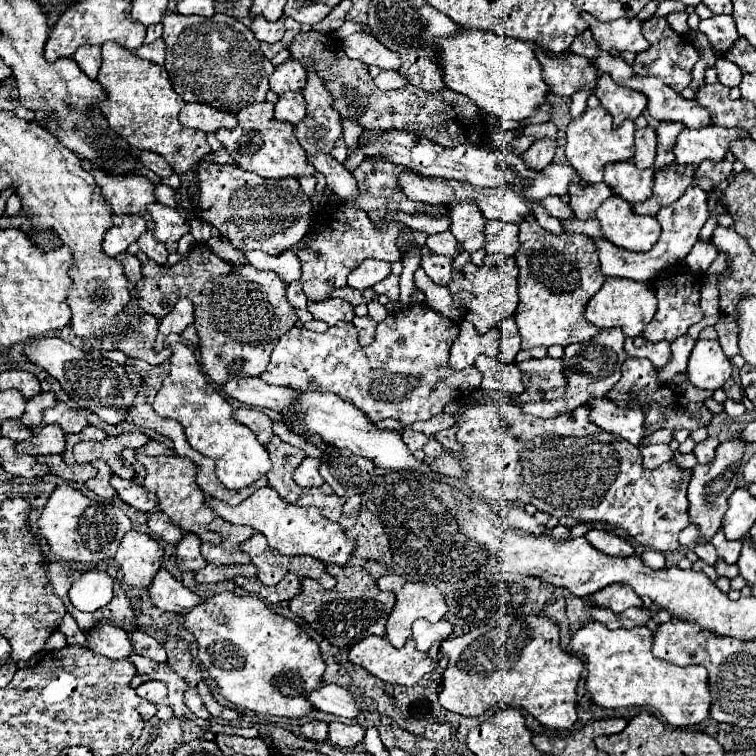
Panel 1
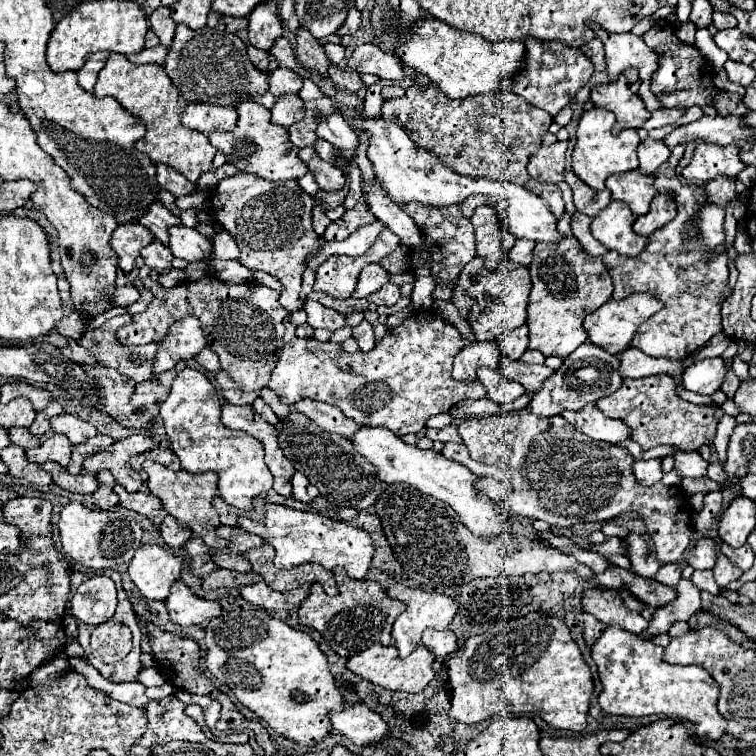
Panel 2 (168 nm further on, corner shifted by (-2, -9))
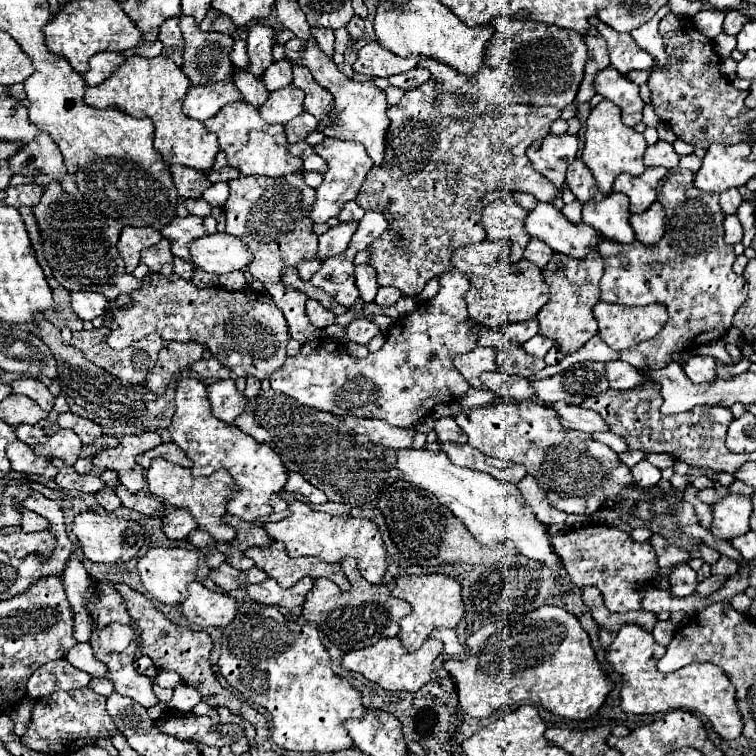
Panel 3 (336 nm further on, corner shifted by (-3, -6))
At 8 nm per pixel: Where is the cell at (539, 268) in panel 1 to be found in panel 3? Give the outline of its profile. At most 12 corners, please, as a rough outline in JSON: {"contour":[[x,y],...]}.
{"contour":[[553,254],[539,334],[563,354],[597,334],[603,258]]}

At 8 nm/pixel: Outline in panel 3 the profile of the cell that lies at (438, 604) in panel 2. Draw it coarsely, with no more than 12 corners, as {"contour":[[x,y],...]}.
{"contour":[[403,576],[391,594],[411,604],[399,620],[409,652],[433,628],[463,616],[461,586],[451,576]]}

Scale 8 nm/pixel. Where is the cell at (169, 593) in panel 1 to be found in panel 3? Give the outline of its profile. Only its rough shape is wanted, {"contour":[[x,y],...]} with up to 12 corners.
{"contour":[[201,582],[187,586],[181,612],[191,626],[227,626],[235,598]]}

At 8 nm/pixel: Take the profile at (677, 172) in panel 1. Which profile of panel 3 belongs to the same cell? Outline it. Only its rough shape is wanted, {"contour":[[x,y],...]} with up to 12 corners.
{"contour":[[657,200],[629,222],[635,238],[655,244],[665,234],[665,210]]}

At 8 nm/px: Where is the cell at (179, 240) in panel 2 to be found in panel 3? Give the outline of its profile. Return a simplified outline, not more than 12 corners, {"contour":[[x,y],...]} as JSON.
{"contour":[[225,232],[191,242],[193,266],[211,274],[251,262],[243,242]]}

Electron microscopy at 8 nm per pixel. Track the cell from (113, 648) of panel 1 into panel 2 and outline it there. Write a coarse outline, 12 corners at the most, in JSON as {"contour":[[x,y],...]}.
{"contour":[[146,667],[138,681],[146,687],[160,687],[166,677],[156,667]]}

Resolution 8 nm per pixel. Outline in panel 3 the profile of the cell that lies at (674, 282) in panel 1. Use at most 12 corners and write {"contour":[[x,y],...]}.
{"contour":[[695,154],[659,184],[665,236],[603,240],[601,300],[663,302],[655,338],[593,336],[557,368],[655,370],[727,334],[747,298]]}

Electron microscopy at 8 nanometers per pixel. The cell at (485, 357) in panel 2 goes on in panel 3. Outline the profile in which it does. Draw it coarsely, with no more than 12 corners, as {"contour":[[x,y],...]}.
{"contour":[[495,348],[455,356],[453,366],[483,390],[481,372],[495,370]]}

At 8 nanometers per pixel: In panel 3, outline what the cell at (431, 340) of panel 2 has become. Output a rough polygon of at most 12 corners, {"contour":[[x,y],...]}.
{"contour":[[459,270],[381,350],[317,338],[271,388],[335,416],[413,428],[469,382]]}

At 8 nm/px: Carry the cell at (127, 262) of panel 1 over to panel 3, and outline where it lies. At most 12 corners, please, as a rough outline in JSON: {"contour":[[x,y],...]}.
{"contour":[[71,292],[71,308],[81,320],[113,310],[117,300],[101,292]]}

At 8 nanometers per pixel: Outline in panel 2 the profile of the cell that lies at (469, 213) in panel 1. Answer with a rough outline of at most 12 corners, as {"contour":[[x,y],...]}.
{"contour":[[476,207],[470,221],[482,259],[496,263],[516,237],[494,207]]}

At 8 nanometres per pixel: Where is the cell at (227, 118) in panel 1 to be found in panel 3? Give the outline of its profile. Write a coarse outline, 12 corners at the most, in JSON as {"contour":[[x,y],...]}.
{"contour":[[233,82],[191,86],[183,112],[205,122],[241,100]]}

